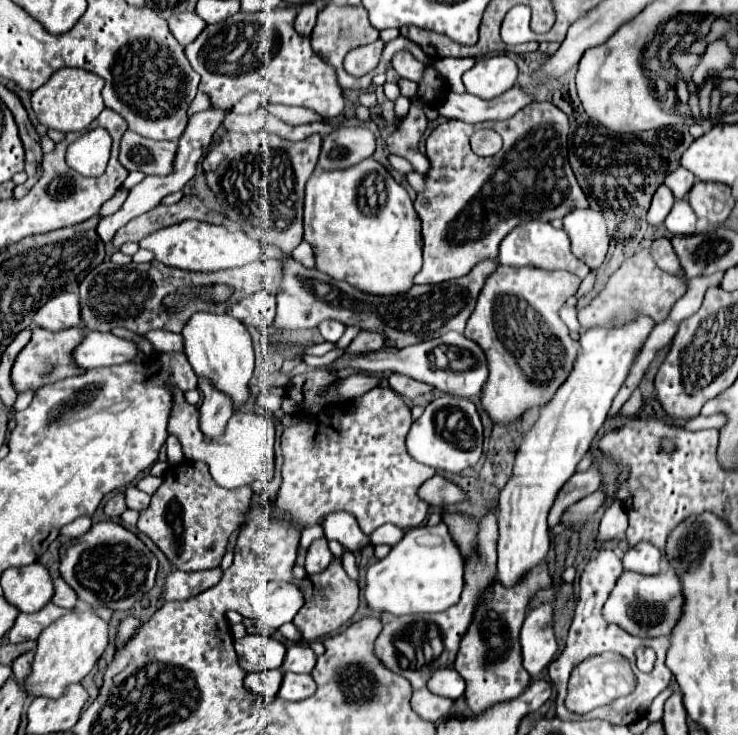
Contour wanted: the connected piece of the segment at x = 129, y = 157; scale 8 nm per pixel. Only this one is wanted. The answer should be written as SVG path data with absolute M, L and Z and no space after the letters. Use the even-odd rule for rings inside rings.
M127 131L121 139L119 163L127 171L141 171L145 175L165 175L173 173L173 161L177 155L175 151L175 141L153 141Z

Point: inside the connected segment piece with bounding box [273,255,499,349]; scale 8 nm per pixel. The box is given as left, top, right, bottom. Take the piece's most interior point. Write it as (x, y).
(307, 296)

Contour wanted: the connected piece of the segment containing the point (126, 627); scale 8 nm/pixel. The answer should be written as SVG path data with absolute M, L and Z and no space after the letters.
M127 617L127 619L123 619L123 621L121 621L121 627L119 627L119 633L117 633L117 643L115 643L115 647L125 645L125 643L137 633L139 625L141 625L141 623L139 623L135 617Z

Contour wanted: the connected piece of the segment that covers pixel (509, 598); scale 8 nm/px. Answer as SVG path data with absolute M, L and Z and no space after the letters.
M539 563L519 585L505 589L499 581L493 585L491 593L485 595L481 605L477 607L475 619L461 641L461 649L457 653L455 669L467 681L465 699L471 713L483 713L495 703L515 699L521 691L531 683L531 675L525 671L521 663L521 645L519 645L519 629L525 619L525 609L535 591L551 585L549 571L545 563Z

